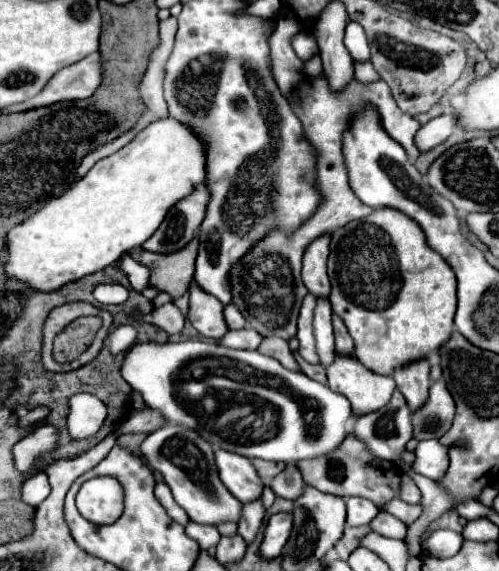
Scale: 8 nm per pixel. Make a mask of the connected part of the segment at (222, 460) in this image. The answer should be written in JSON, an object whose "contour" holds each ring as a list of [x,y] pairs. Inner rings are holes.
{"contour":[[[215,450],[215,464],[221,482],[239,502],[251,502],[261,496],[263,482],[259,480],[249,458],[227,450]]]}

